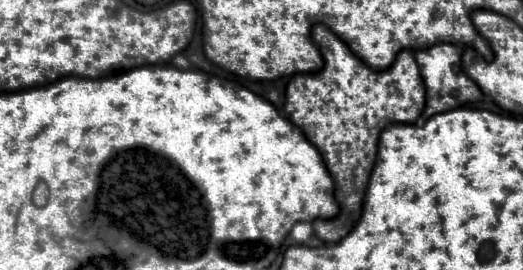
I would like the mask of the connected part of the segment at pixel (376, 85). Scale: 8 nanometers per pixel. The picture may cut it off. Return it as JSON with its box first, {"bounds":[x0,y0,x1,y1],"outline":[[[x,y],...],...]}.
{"bounds":[286,26,426,244],"outline":[[[326,26],[312,28],[312,40],[324,56],[324,68],[316,74],[296,74],[286,90],[286,116],[318,148],[336,182],[336,200],[340,214],[334,220],[314,220],[314,232],[320,240],[334,244],[354,230],[364,202],[364,190],[376,160],[380,132],[390,122],[414,124],[424,110],[426,88],[414,60],[414,54],[402,50],[398,60],[382,72],[370,70],[352,50]]]}

